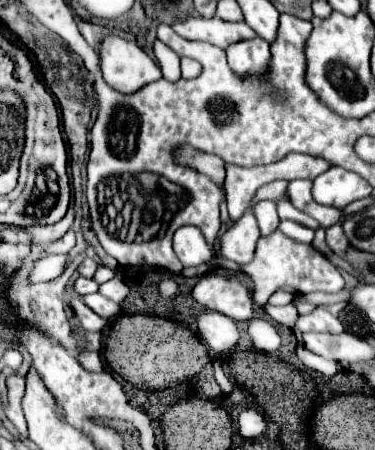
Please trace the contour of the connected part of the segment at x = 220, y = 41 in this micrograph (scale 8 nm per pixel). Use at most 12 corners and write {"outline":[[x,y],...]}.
{"outline":[[188,18],[172,26],[188,40],[226,48],[254,38],[246,22]]}

